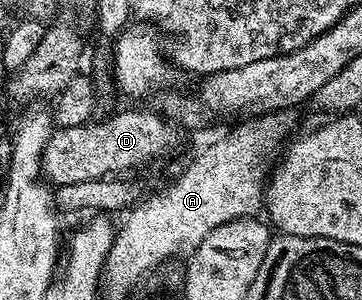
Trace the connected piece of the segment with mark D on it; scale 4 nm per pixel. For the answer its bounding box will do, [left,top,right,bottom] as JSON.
[42,108,180,186]

